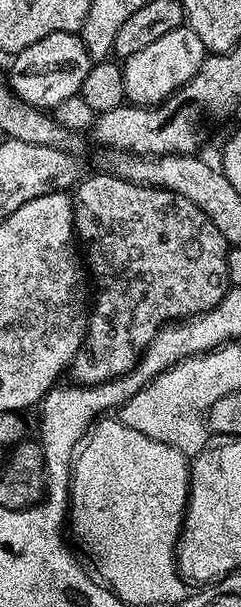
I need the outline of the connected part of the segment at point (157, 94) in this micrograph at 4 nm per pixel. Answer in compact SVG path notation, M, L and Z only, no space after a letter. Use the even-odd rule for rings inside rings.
M182 27L175 31L167 31L163 39L155 39L155 43L143 47L143 51L135 51L135 55L124 58L122 77L126 98L138 107L161 104L171 94L189 84L206 56L207 50L203 39L199 39L199 35L195 35L193 29Z

